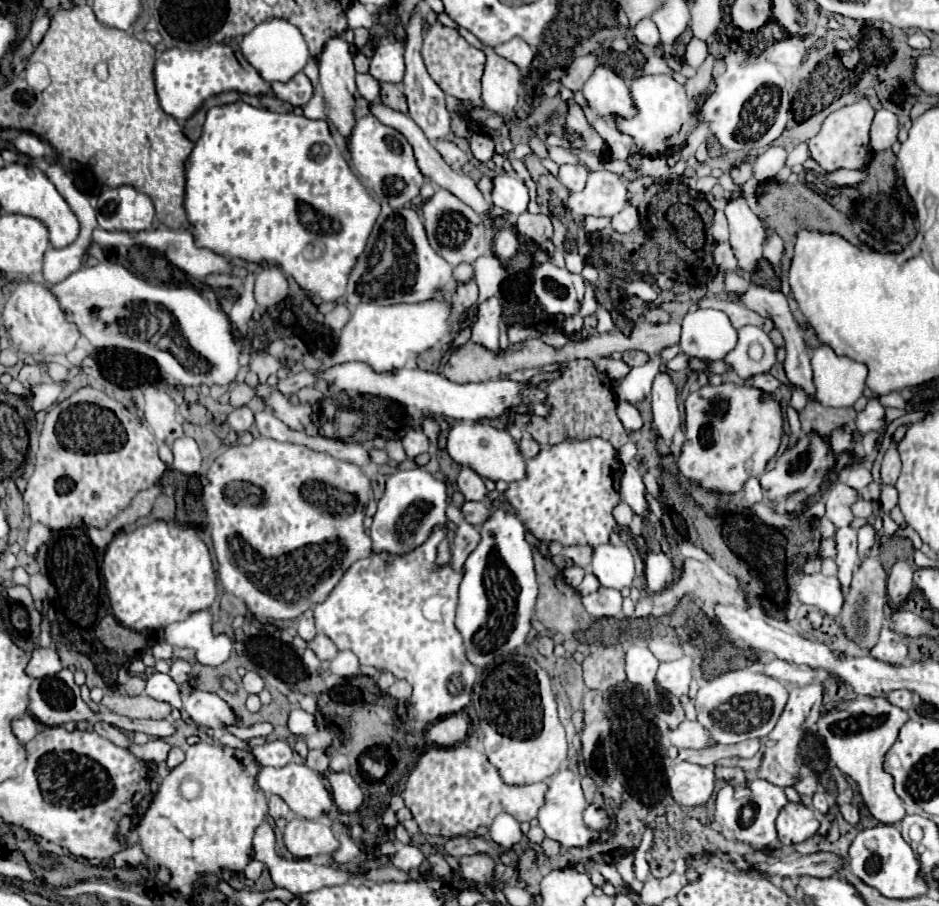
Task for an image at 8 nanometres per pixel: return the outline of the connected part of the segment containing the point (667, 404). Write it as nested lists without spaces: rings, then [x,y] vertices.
[[[658,373],[654,379],[652,413],[654,413],[654,423],[660,431],[660,435],[666,441],[672,441],[676,431],[682,425],[682,417],[680,417],[680,409],[678,409],[676,387],[672,385],[672,381],[666,373]]]

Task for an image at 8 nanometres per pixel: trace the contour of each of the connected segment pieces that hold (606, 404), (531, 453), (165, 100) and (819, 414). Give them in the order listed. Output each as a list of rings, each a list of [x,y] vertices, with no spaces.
[[[574,359],[564,365],[564,373],[560,379],[548,385],[548,403],[552,403],[552,415],[548,419],[532,419],[528,423],[528,431],[542,445],[558,445],[562,441],[584,441],[592,437],[600,437],[612,443],[618,451],[628,441],[628,431],[616,415],[616,395],[602,381],[602,375],[596,371],[590,359]]]
[[[528,435],[522,437],[522,441],[520,441],[520,449],[522,449],[524,459],[534,459],[534,457],[540,453],[540,445],[538,445],[534,439],[528,439]]]
[[[210,43],[202,49],[166,49],[156,59],[154,81],[162,109],[180,123],[188,121],[204,105],[206,99],[224,91],[238,91],[242,95],[254,97],[272,95],[272,85],[260,79],[260,75],[256,75],[256,69],[242,57],[240,49],[228,43]]]
[[[808,401],[808,405],[800,411],[802,433],[812,435],[818,433],[820,437],[828,437],[836,427],[852,423],[856,419],[856,411],[838,411],[820,405],[818,401]]]

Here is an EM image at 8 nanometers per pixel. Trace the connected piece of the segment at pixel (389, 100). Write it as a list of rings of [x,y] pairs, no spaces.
[[[382,83],[382,103],[396,109],[396,111],[402,111],[402,113],[408,113],[408,103],[406,103],[406,95],[402,91],[402,87],[398,85],[392,85],[392,83]]]

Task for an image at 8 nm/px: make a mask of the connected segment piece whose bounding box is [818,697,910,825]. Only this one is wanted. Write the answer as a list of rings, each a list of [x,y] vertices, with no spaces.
[[[856,697],[840,703],[834,711],[818,719],[818,735],[824,737],[830,759],[842,773],[856,781],[864,803],[880,823],[896,825],[906,815],[904,803],[894,791],[894,779],[884,771],[884,755],[894,745],[900,727],[908,719],[910,713],[896,707],[886,697]]]

